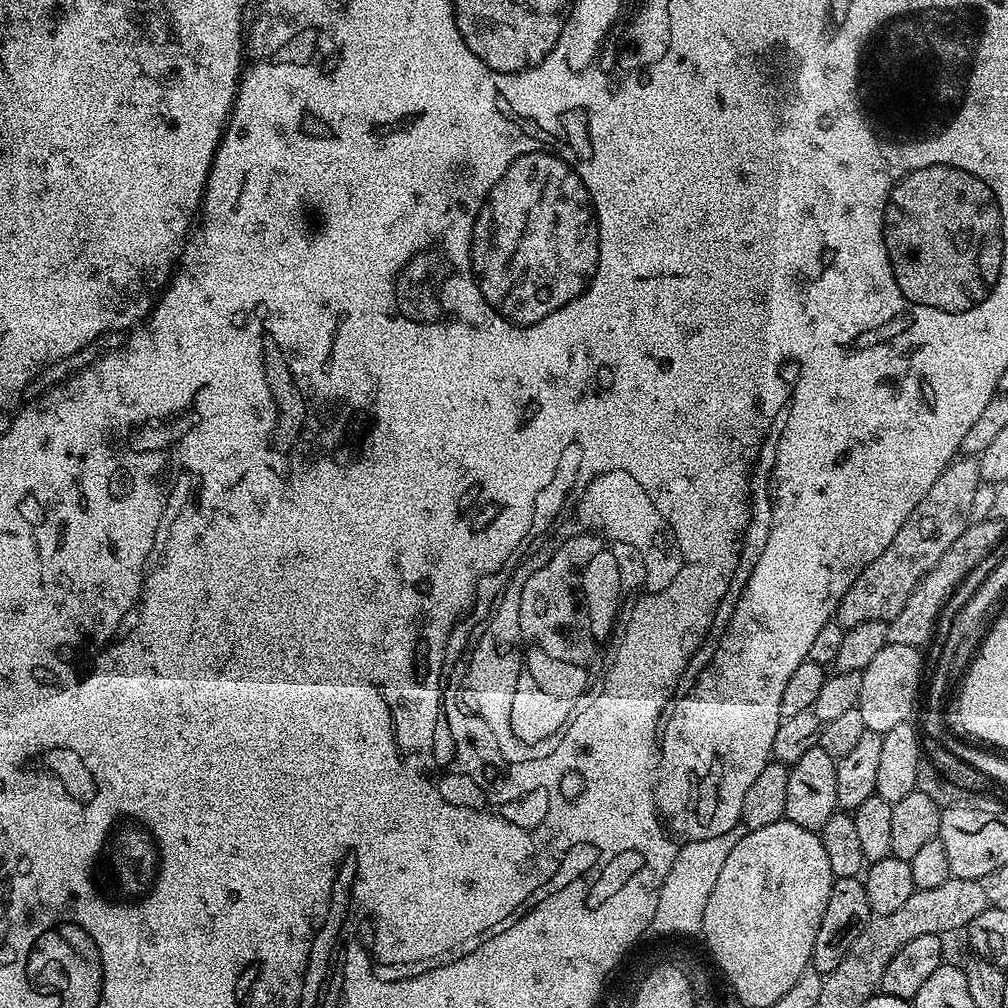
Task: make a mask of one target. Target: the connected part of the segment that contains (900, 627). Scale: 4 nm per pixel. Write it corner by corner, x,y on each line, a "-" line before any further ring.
991,518
969,523
968,529
961,534
958,542
954,542
954,546
950,546
946,554
942,554
942,558
918,582
914,594
906,598
906,606
902,606
898,618
887,621
888,643
915,648
924,646
936,628
936,619
943,614
948,599
955,594
956,587
999,546
1000,539
1004,536
1004,528
1001,521

